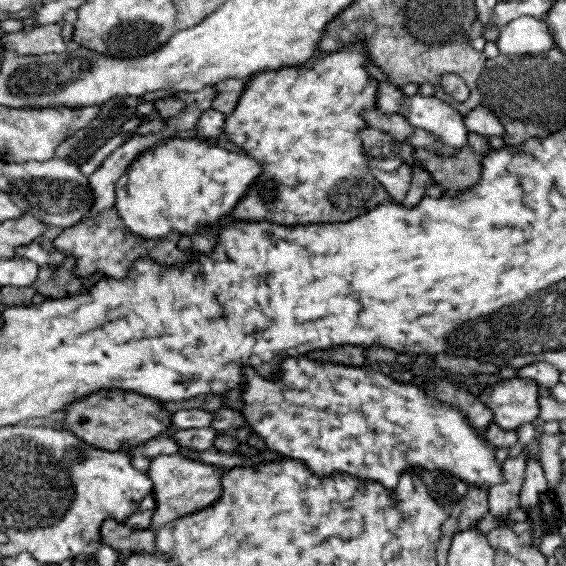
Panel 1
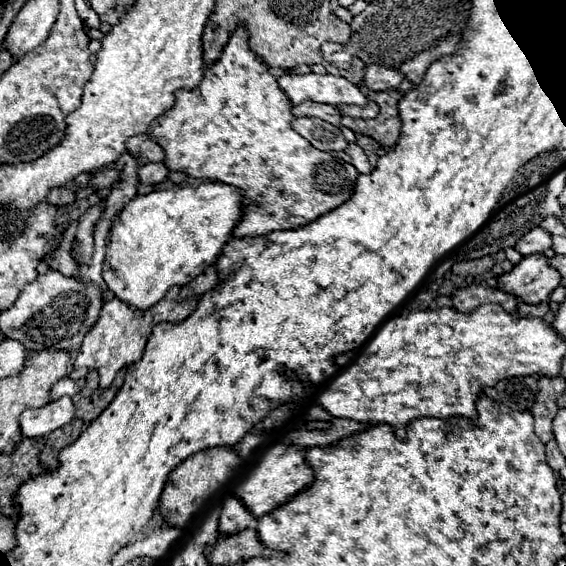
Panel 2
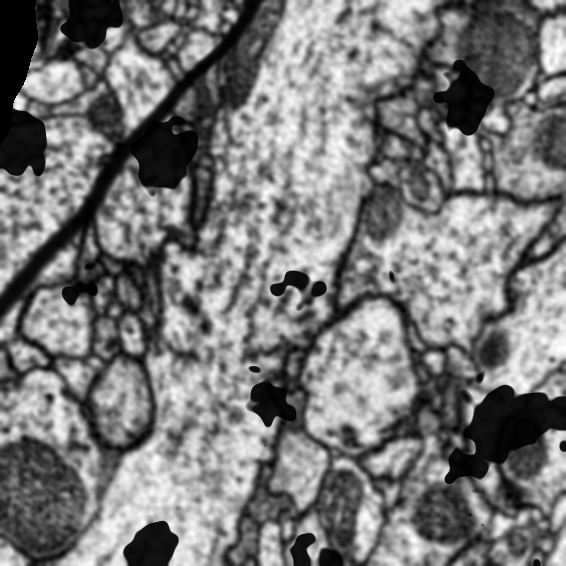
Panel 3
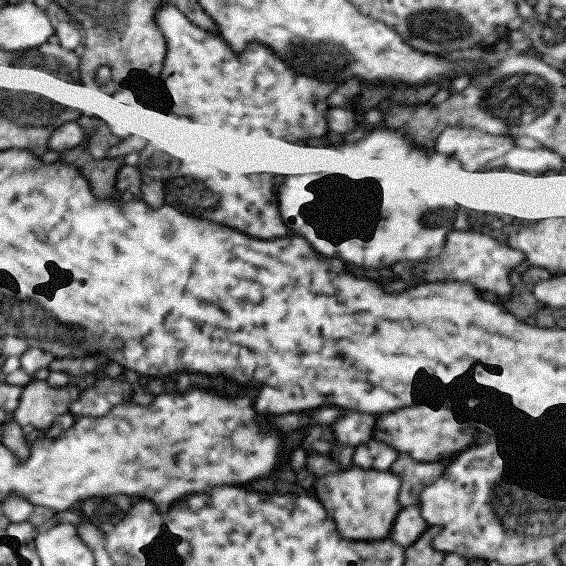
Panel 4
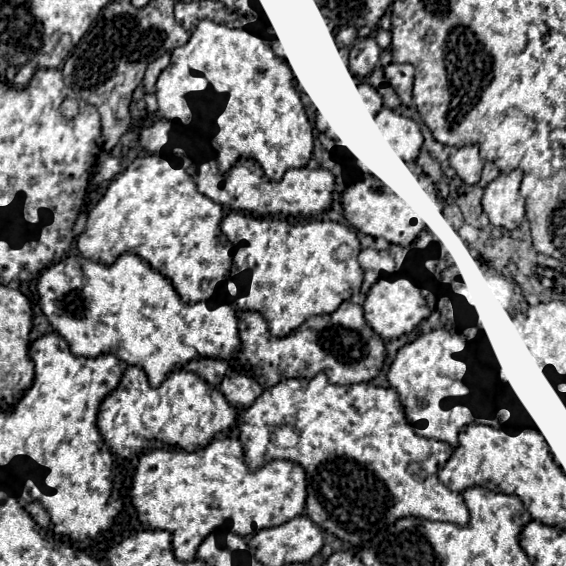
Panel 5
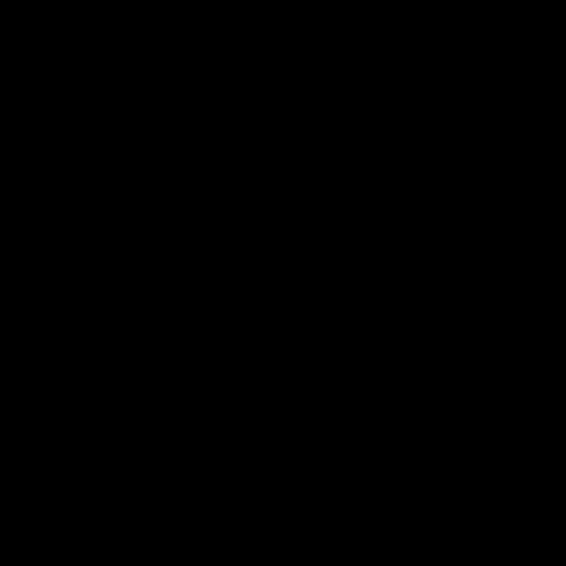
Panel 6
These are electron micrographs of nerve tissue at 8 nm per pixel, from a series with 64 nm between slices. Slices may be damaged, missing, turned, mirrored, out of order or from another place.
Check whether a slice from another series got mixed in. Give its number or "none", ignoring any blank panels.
5

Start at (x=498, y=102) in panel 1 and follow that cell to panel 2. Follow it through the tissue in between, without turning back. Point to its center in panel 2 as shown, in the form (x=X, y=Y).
(x=411, y=29)

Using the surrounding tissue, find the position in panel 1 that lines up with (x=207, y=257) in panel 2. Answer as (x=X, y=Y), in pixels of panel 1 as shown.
(x=210, y=221)

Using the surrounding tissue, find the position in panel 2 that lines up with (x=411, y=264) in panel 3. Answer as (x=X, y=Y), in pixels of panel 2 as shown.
(x=266, y=162)

